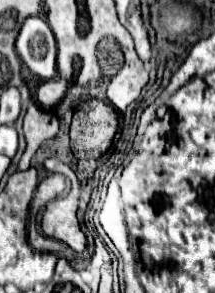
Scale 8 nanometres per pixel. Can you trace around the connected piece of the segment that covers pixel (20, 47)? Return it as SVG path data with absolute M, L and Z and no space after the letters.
M29 17L17 37L17 53L31 73L41 79L51 79L57 73L57 45L49 25L41 17Z

